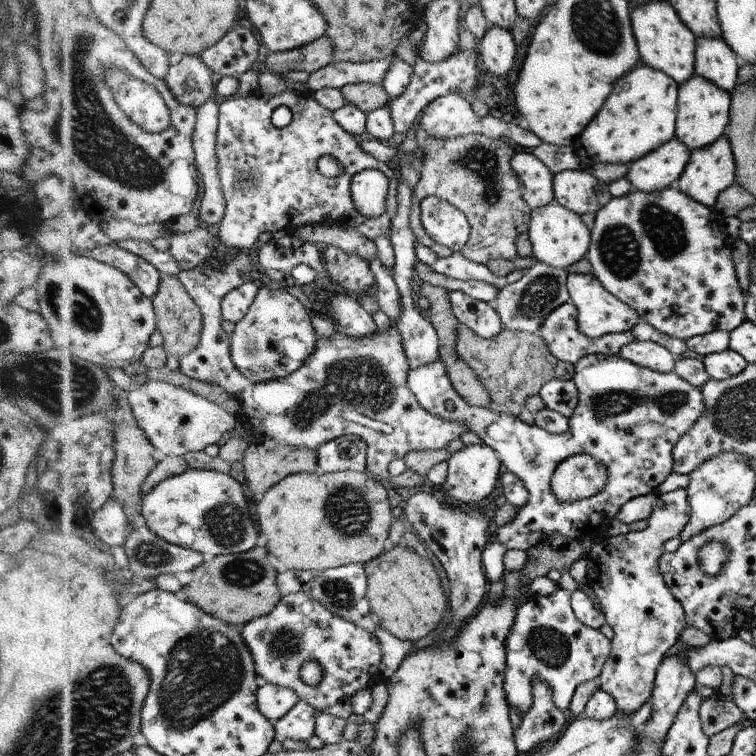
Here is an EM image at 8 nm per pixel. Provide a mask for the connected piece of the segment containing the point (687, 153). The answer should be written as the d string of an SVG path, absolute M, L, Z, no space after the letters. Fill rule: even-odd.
M672 138L656 150L632 163L627 178L633 190L660 192L675 186L689 164L692 152L682 141Z

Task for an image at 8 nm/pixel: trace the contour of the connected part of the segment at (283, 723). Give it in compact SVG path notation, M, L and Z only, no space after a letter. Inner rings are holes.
M301 700L288 716L284 716L276 724L278 737L281 739L293 738L296 740L310 740L316 731L316 716L318 710L310 706L310 702Z

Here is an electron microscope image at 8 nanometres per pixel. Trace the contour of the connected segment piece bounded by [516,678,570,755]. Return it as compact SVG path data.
M534 678L532 706L521 717L520 726L516 729L518 750L525 755L532 748L539 749L540 744L563 732L569 720L554 706L550 686L542 678Z

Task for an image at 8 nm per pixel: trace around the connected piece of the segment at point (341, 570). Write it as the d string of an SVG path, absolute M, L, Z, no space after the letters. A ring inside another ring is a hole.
M347 564L321 571L286 571L279 575L278 584L280 584L283 597L296 594L297 592L306 592L312 598L316 598L322 606L326 606L328 610L332 610L334 616L344 618L348 622L354 622L354 624L357 624L360 628L364 628L364 630L368 630L368 632L372 632L372 630L376 631L374 617L368 616L368 614L371 614L371 608L368 606L369 597L366 596L368 577L360 564Z

